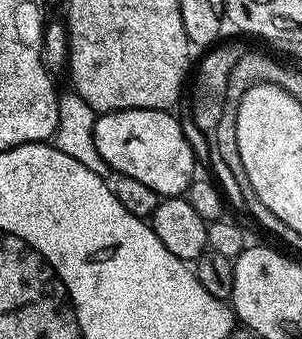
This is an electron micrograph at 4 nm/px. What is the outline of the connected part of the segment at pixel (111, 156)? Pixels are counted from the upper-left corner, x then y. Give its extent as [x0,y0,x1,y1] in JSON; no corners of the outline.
[93,108,195,198]

